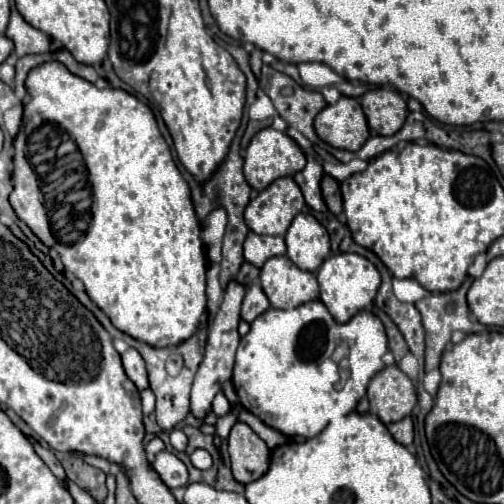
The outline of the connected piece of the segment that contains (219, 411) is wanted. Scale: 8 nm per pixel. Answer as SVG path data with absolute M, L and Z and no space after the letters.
M220 391L216 397L214 397L214 401L212 401L212 413L216 413L218 417L220 415L224 415L224 413L228 413L230 411L230 403L228 403L228 399L224 397L224 393Z

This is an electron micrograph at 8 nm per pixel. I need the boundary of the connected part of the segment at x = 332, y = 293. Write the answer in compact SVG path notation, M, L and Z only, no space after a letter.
M338 253L328 257L316 271L316 279L320 285L320 301L328 307L328 311L338 323L348 321L352 315L356 315L368 303L372 303L380 287L378 269L358 253Z

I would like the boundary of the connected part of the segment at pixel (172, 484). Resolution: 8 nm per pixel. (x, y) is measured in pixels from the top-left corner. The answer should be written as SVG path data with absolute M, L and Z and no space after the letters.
M168 451L158 453L154 457L154 461L152 461L152 467L156 469L156 473L160 475L160 479L170 489L184 487L188 483L188 469L186 469L186 465L174 453L168 453Z

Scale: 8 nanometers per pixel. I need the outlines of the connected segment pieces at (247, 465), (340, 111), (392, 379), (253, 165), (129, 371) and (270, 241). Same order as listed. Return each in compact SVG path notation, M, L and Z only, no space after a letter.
M236 421L228 437L232 475L238 483L256 481L268 469L268 447L250 425Z
M342 95L334 105L326 105L314 121L316 133L332 147L358 151L370 137L370 127L360 101Z
M398 365L378 371L368 385L366 397L370 401L370 411L376 413L386 425L410 415L416 405L414 385Z
M266 127L262 131L258 131L248 149L246 149L246 157L244 157L244 175L246 175L246 181L250 183L250 187L254 187L256 191L262 191L266 189L274 179L278 177L286 177L286 175L294 175L296 171L304 169L306 165L306 157L302 153L302 149L298 147L298 143L288 137L286 133L282 131L276 131L274 127Z
M128 349L126 353L122 353L122 365L124 365L128 379L138 387L138 391L148 389L146 365L144 365L144 359L140 357L140 353L136 353L136 349Z
M250 231L244 241L244 257L256 267L262 267L264 261L268 261L270 257L284 255L284 253L286 253L284 239L276 235L258 235Z

